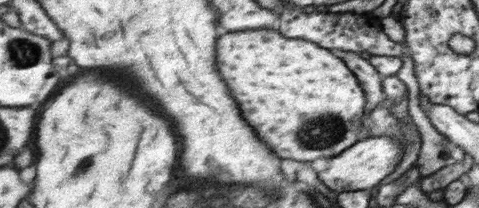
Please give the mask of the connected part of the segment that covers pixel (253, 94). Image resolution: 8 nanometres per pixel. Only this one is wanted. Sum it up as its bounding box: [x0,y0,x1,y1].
[218,29,366,161]

